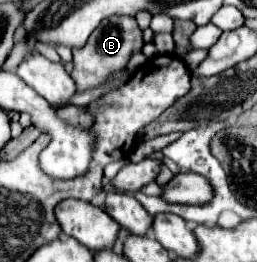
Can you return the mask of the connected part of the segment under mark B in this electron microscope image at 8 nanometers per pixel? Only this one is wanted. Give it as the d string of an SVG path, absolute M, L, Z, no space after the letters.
M120 17L120 25L100 25L98 29L94 29L94 33L90 35L90 41L82 47L82 49L74 49L72 55L72 63L74 63L74 71L72 71L72 79L78 85L78 91L86 91L92 89L96 85L100 85L104 81L104 77L108 77L112 71L122 69L128 65L130 57L140 51L144 45L142 39L142 31L138 29L138 23L134 17Z

